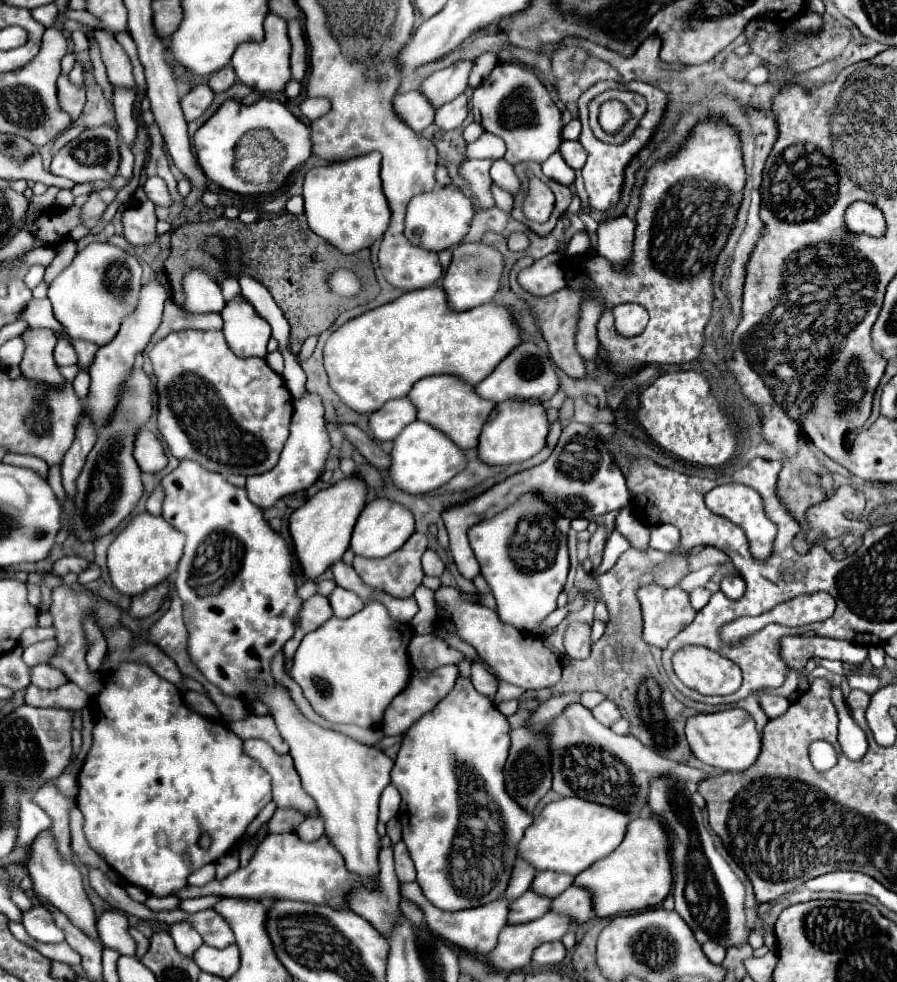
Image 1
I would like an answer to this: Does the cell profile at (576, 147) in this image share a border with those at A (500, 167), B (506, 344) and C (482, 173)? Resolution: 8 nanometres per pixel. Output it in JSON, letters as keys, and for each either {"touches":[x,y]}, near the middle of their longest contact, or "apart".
{"A":"apart","B":"apart","C":"apart"}

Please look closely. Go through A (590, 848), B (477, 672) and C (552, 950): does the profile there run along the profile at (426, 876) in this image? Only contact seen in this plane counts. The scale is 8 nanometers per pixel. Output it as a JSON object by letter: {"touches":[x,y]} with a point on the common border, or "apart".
{"A":{"touches":[522,837]},"B":{"touches":[478,691]},"C":"apart"}

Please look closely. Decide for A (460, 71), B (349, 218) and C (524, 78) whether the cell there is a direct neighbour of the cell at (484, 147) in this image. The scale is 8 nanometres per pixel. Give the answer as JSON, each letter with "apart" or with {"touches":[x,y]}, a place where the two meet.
{"A":"apart","B":"apart","C":{"touches":[498,137]}}

